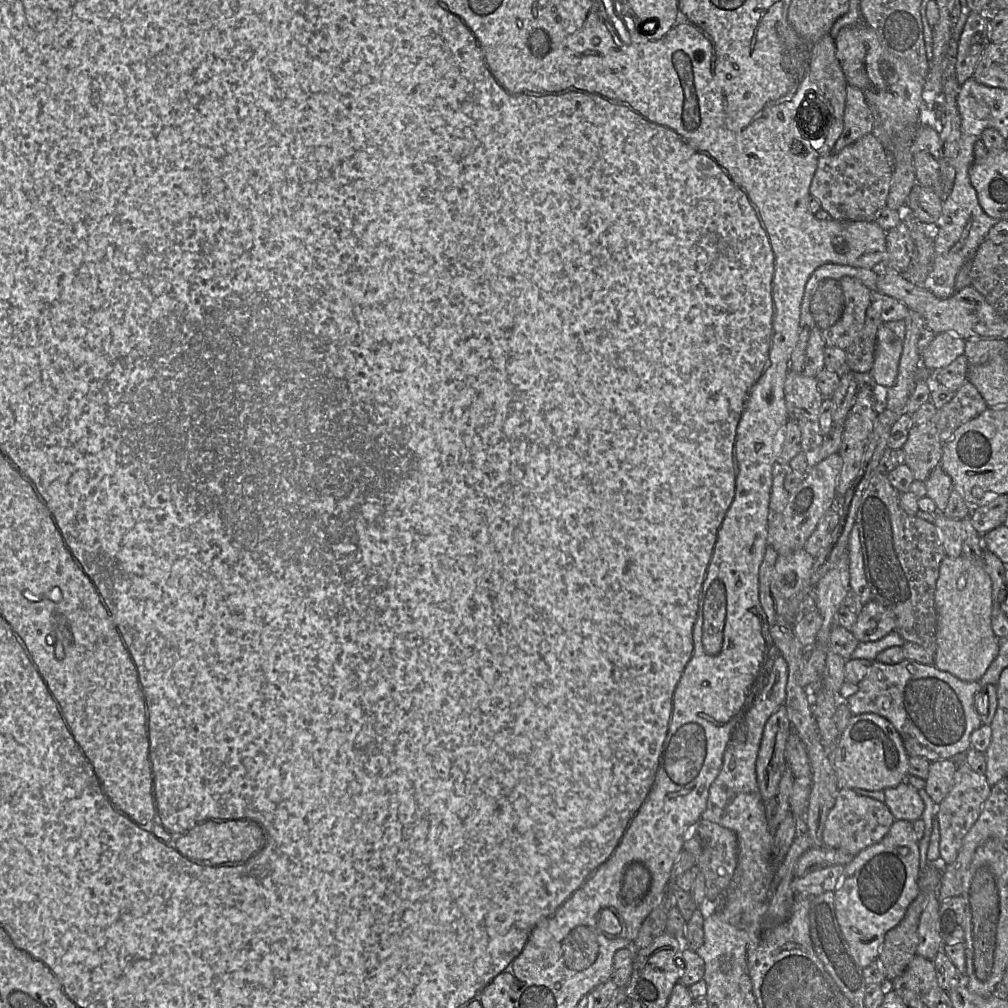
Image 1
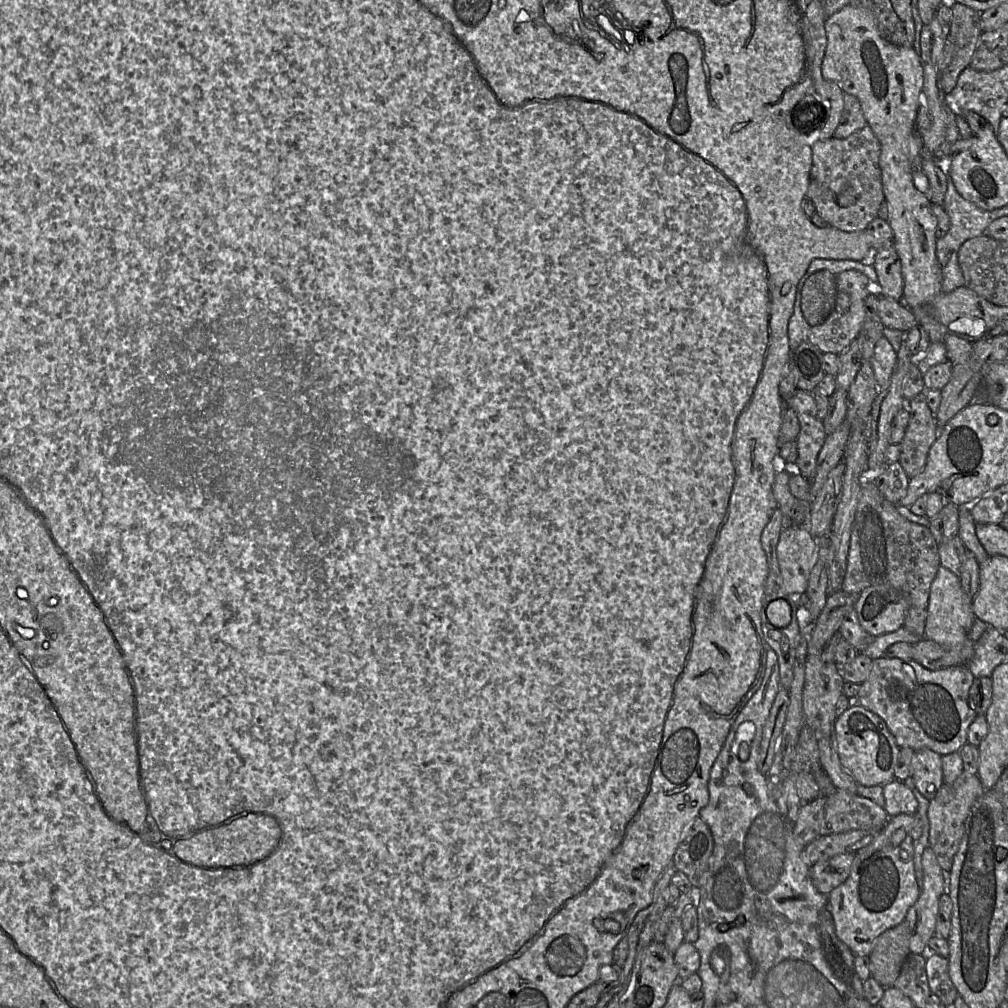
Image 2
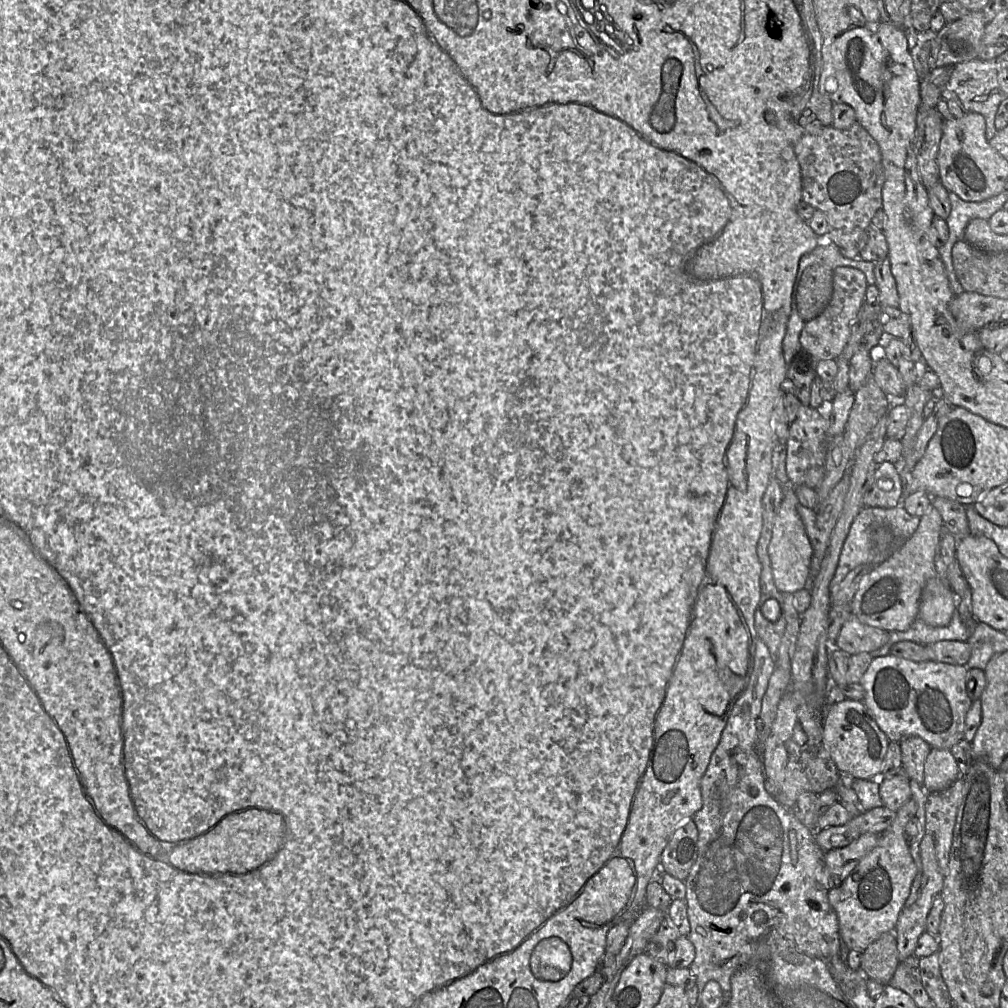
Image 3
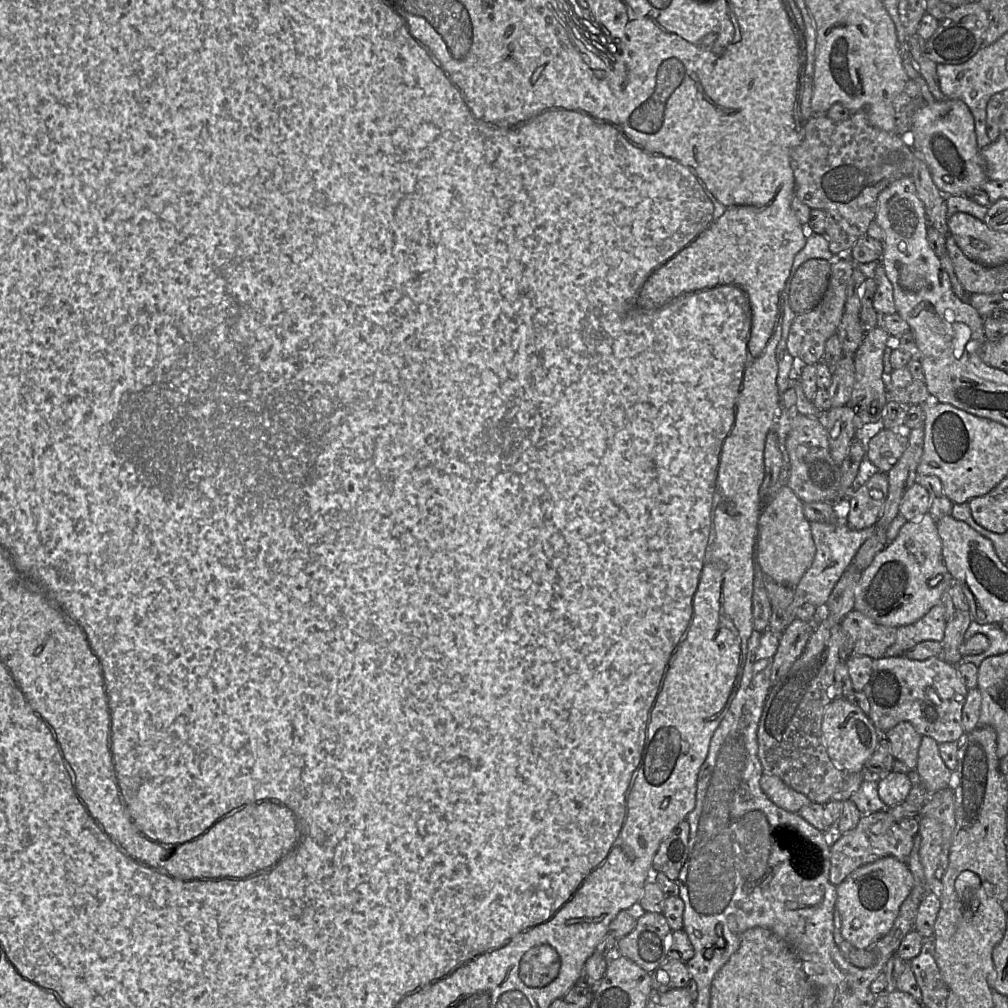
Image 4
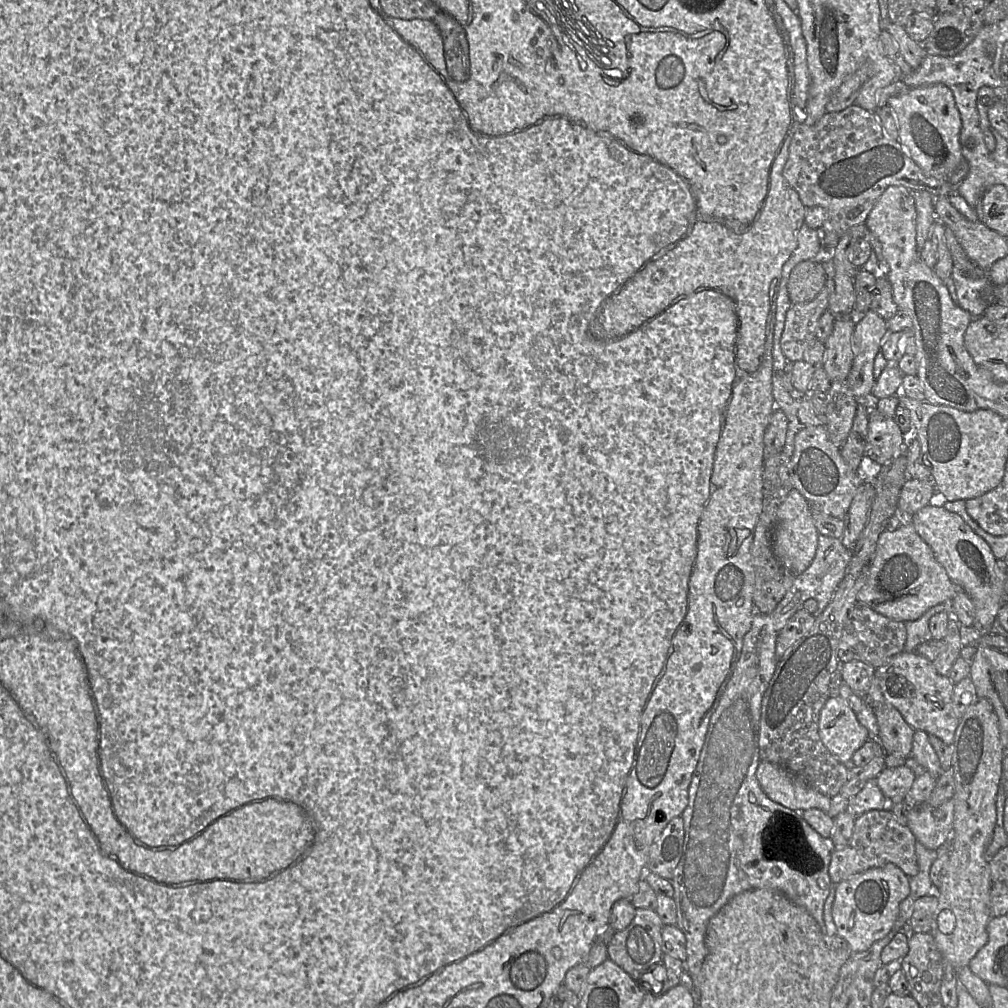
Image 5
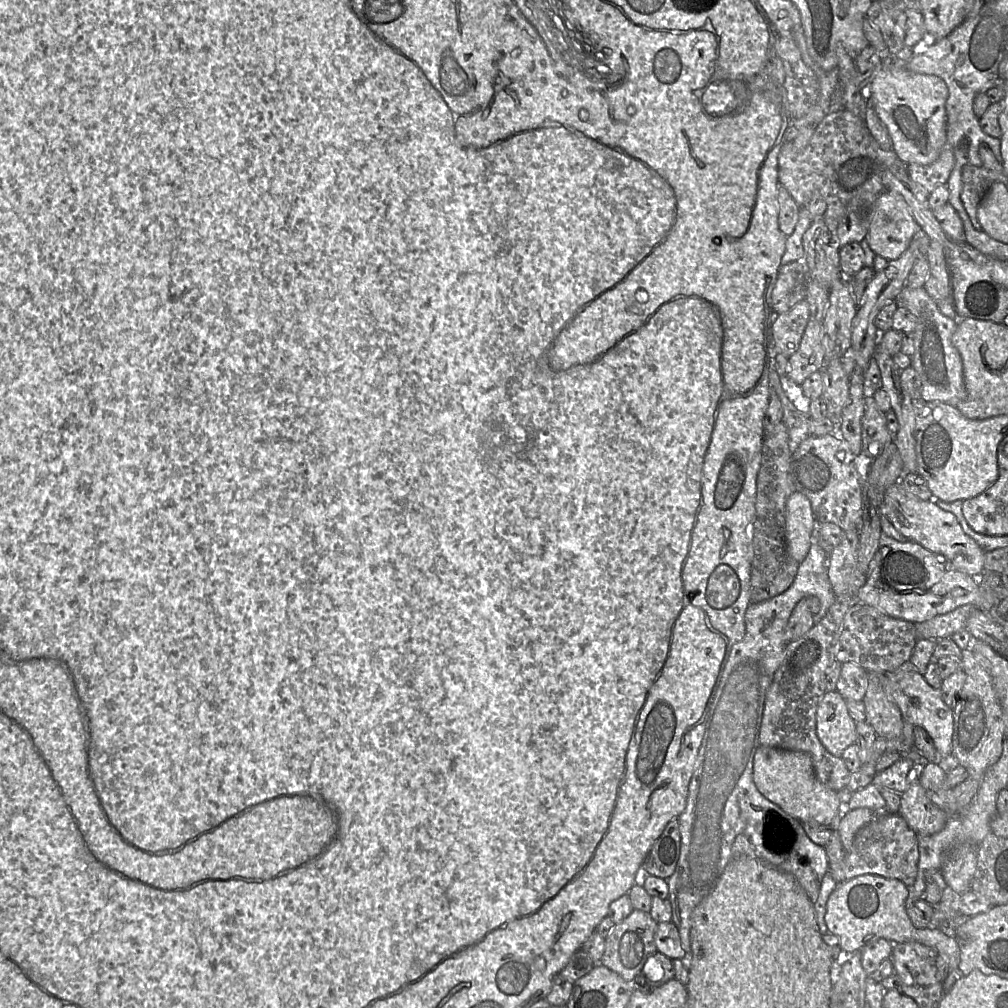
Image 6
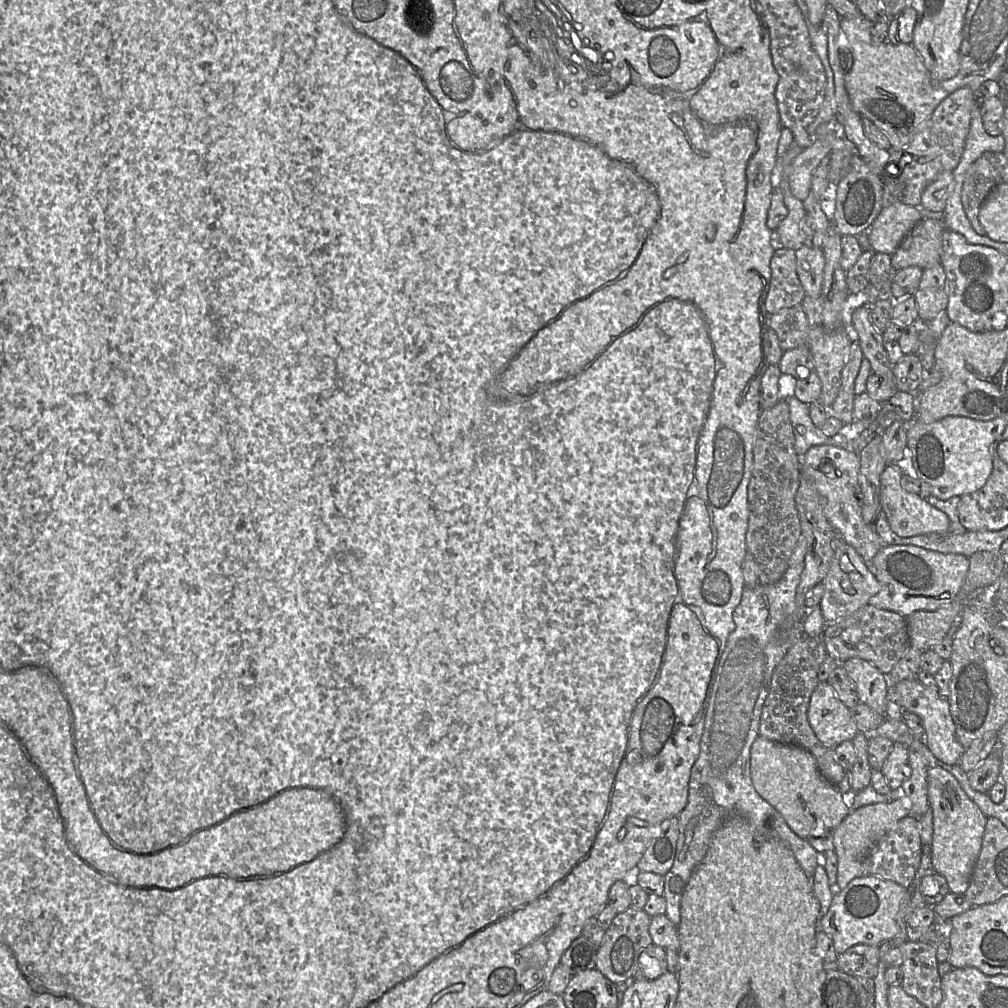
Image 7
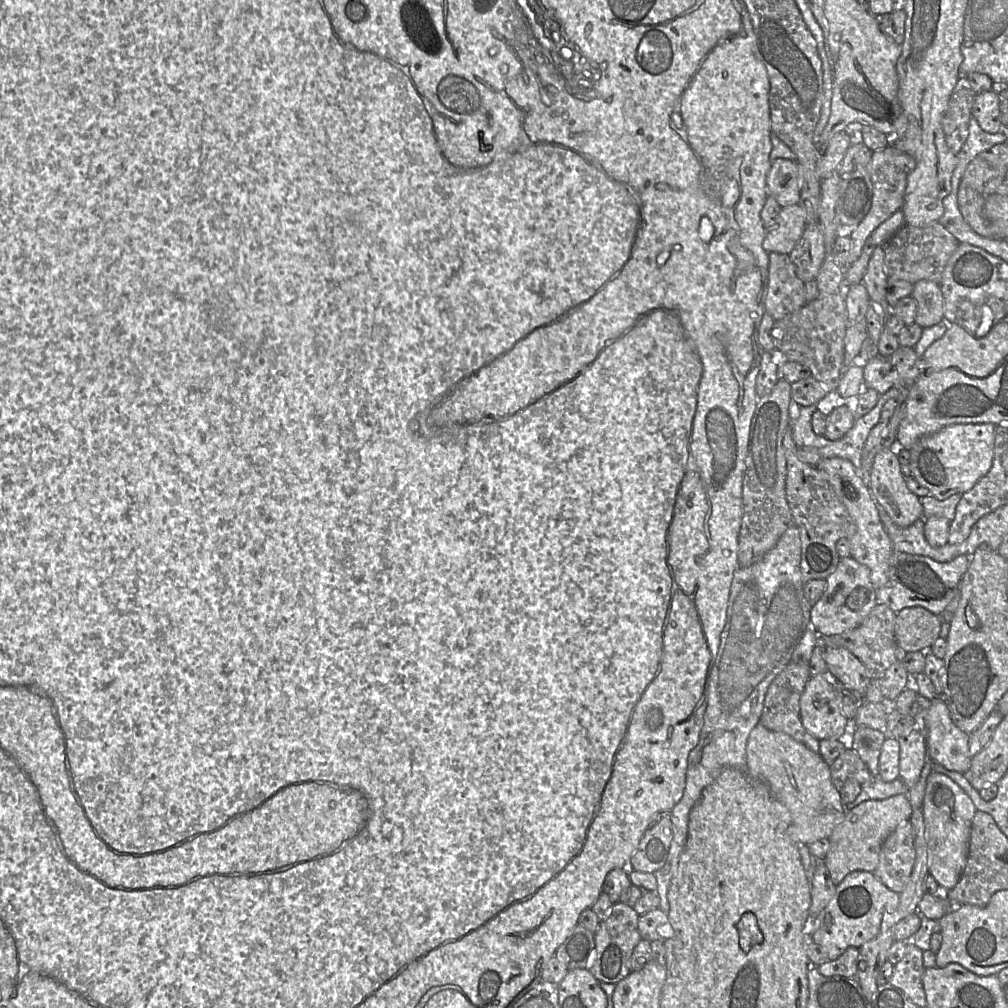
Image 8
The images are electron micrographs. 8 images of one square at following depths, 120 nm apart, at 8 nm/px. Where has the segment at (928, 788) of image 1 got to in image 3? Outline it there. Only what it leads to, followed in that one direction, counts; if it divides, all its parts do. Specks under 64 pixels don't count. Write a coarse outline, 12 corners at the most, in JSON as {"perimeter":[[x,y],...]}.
{"perimeter":[[918,736],[900,742],[902,766],[923,785],[931,746]]}

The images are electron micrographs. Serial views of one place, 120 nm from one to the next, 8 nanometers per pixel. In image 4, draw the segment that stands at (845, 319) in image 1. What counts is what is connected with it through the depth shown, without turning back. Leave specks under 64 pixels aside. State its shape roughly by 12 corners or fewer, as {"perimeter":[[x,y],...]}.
{"perimeter":[[833,263],[828,289],[797,315],[787,349],[799,365],[823,360],[837,334],[855,263]]}

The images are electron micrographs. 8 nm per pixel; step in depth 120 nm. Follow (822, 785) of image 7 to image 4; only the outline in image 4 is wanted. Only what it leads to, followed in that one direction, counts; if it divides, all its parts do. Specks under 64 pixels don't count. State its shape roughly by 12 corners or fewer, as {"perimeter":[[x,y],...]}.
{"perimeter":[[763,773],[762,791],[792,813],[811,803],[778,776]]}

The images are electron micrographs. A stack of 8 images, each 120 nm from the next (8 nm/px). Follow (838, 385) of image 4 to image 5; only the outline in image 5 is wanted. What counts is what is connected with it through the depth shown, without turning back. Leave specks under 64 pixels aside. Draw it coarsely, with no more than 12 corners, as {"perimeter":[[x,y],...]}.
{"perimeter":[[851,318],[835,319],[825,342],[831,382],[845,382],[853,363]]}

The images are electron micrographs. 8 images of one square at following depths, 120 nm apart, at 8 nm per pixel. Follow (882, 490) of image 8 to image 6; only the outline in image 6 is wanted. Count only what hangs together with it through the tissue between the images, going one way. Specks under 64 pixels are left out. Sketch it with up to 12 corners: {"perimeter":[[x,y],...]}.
{"perimeter":[[896,483],[881,515],[903,536],[979,579],[985,551],[953,513]]}

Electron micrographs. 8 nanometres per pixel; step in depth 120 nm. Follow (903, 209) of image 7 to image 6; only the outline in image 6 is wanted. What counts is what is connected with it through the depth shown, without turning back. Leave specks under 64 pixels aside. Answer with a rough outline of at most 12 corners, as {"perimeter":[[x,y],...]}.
{"perimeter":[[880,193],[866,234],[895,260],[921,228],[904,198]]}

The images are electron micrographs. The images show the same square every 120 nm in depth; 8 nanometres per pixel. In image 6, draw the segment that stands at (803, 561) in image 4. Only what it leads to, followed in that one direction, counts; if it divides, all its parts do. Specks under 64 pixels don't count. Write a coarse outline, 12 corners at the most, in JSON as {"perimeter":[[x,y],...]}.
{"perimeter":[[809,499],[786,502],[786,547],[798,563],[808,555],[817,526]]}

